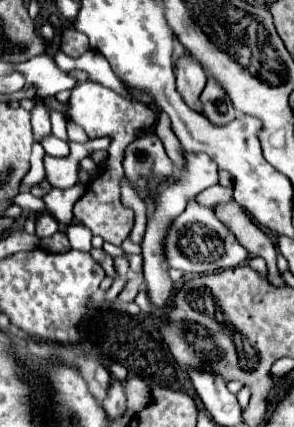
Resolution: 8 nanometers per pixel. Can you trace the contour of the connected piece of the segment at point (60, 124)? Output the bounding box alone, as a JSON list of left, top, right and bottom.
[48,110,68,140]

